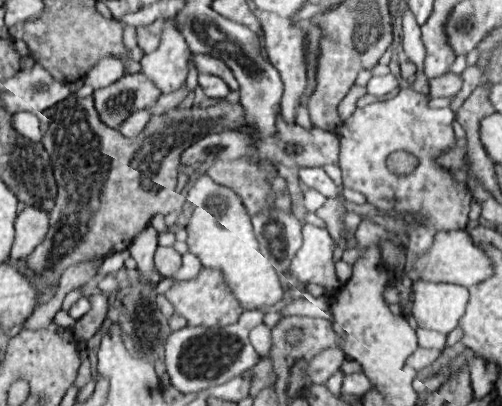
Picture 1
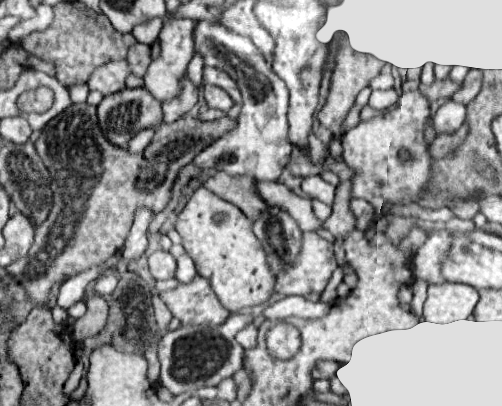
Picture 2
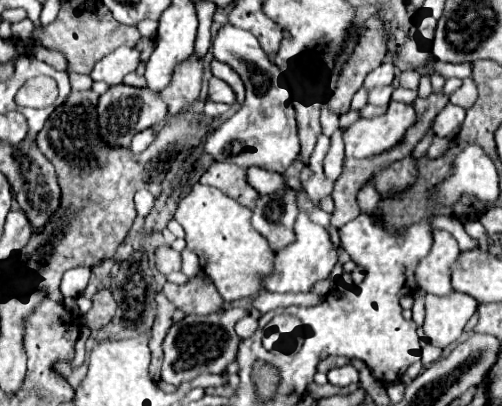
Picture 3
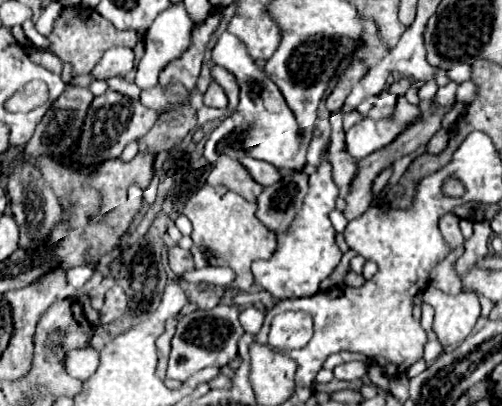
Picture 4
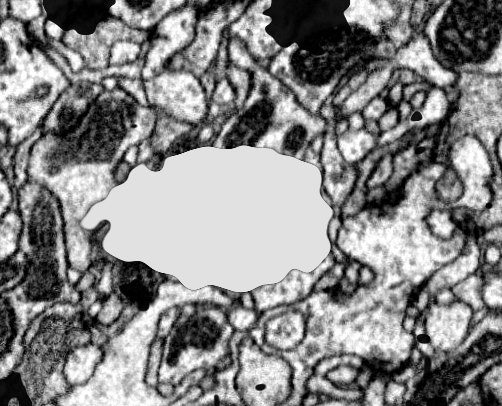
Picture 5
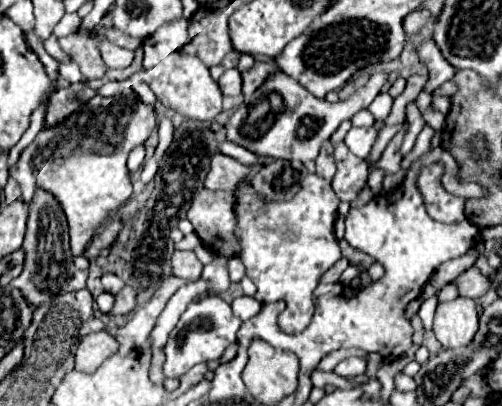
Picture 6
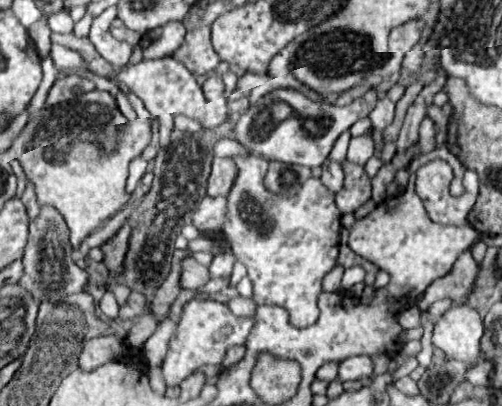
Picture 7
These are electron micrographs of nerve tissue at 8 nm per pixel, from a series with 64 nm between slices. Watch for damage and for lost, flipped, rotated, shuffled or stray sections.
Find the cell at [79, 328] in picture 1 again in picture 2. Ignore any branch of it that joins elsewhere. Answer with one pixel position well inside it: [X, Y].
[97, 309]

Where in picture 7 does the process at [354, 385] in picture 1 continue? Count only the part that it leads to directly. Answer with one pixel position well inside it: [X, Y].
[353, 369]

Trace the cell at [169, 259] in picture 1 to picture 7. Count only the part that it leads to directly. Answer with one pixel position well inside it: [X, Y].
[193, 276]

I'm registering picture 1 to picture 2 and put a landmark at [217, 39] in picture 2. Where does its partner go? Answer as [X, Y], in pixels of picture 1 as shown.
[213, 28]

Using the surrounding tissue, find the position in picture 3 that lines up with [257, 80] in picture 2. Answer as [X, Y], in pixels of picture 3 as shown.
[259, 73]

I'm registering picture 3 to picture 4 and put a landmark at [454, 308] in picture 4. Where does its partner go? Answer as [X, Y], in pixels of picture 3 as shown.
[447, 312]

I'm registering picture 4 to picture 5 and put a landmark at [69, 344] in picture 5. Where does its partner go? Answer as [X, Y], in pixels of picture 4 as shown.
[76, 340]

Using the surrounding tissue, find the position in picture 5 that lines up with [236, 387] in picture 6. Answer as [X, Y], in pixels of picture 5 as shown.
[229, 394]

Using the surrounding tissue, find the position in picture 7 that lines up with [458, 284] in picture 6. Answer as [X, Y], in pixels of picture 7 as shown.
[460, 289]

